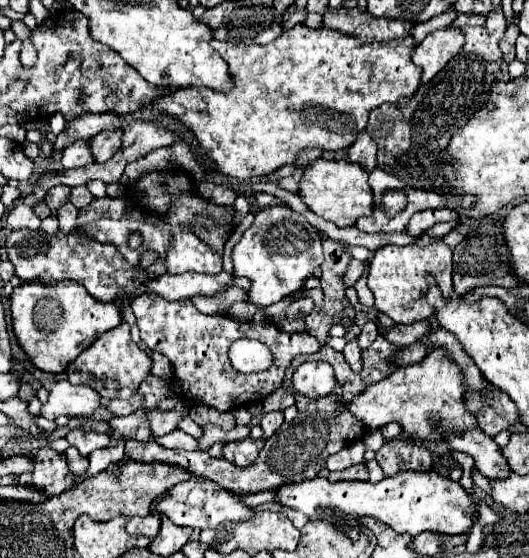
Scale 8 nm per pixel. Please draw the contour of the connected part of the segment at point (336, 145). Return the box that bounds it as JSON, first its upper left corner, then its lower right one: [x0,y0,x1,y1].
[151,25,421,179]

